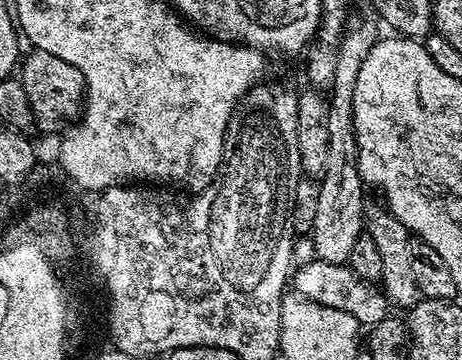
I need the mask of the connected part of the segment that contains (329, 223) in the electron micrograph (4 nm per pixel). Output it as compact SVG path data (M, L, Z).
M360 24L356 29L347 31L338 45L336 53L336 65L334 66L334 78L330 85L330 93L327 97L328 113L330 114L330 138L326 146L326 170L324 175L318 180L318 200L317 209L314 215L314 222L310 231L312 242L312 251L315 259L325 260L330 264L347 264L350 258L350 249L354 247L354 241L357 240L366 228L366 203L363 196L366 193L366 186L360 179L356 169L357 146L354 138L354 118L352 117L352 103L354 102L354 82L358 82L358 70L362 66L362 58L370 50L374 42L372 28L368 24Z

